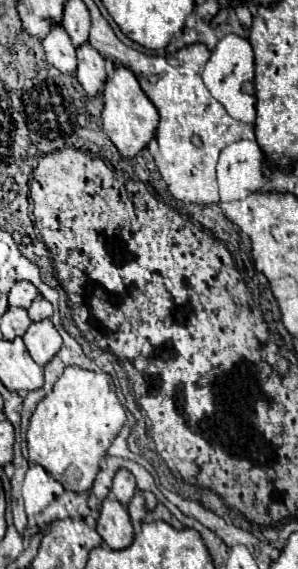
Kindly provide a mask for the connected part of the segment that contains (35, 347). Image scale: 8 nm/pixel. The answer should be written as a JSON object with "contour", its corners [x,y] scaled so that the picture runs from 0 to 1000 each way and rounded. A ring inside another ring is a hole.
{"contour":[[[148,562],[101,569],[94,583],[81,587],[81,605],[101,626],[114,629],[114,636],[148,647],[195,622],[208,608],[208,594],[188,583],[181,569],[168,562]]]}

